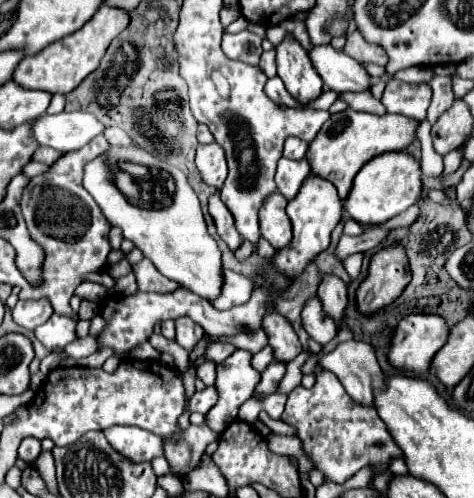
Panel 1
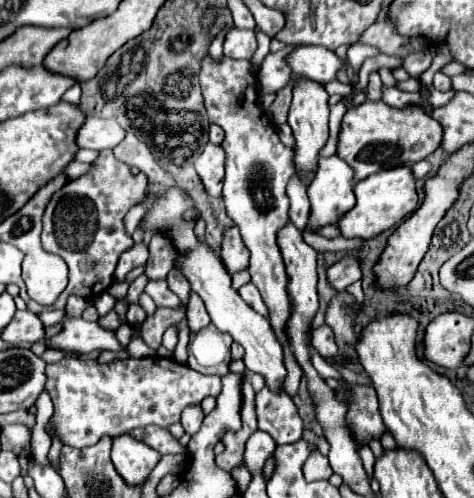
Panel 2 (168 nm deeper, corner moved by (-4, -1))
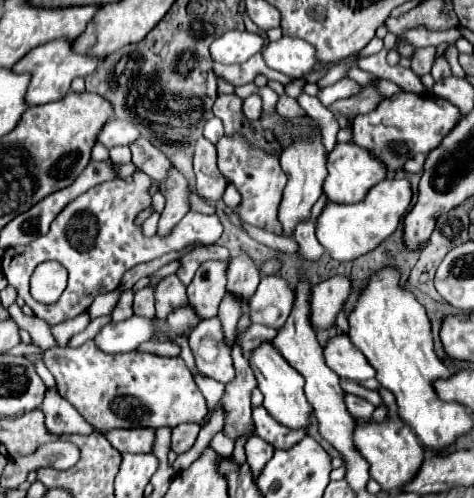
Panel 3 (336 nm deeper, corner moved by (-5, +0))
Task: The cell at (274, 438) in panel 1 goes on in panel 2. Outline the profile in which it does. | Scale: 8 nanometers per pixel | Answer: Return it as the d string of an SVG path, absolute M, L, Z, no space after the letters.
M318 450L312 458L308 458L308 464L304 464L304 476L314 482L314 480L328 480L332 476L332 468L328 464L328 458L322 456Z

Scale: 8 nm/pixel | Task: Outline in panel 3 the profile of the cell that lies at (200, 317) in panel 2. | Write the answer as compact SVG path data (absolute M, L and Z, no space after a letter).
M205 261L187 287L189 303L193 305L193 309L197 309L197 313L201 313L201 319L217 315L219 303L227 291L225 269L227 261Z

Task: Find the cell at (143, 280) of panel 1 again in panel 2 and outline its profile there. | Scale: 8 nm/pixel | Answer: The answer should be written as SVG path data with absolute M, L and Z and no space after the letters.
M160 232L154 234L150 240L150 258L146 264L146 274L150 276L150 280L160 280L166 278L168 272L174 268L176 262L176 248L172 246L172 240Z

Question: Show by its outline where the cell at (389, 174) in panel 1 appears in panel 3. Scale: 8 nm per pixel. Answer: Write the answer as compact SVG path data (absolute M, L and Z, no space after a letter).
M383 179L367 197L353 205L327 205L317 219L317 239L325 251L337 261L351 261L373 251L383 239L387 239L401 223L405 211L411 205L411 183L407 179Z

